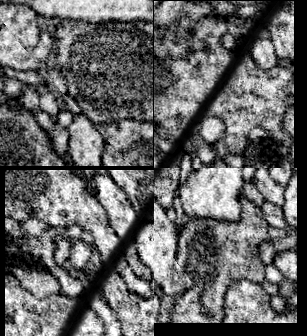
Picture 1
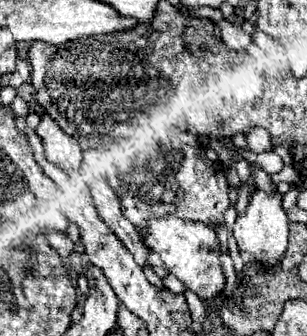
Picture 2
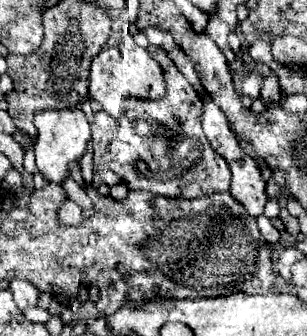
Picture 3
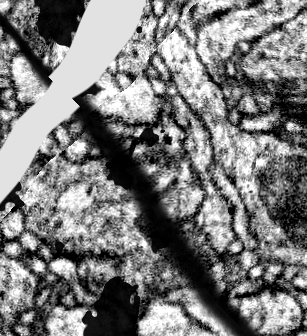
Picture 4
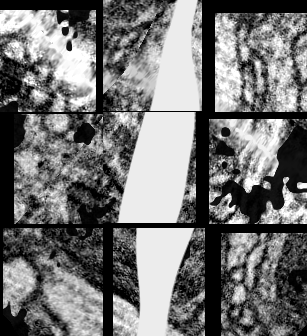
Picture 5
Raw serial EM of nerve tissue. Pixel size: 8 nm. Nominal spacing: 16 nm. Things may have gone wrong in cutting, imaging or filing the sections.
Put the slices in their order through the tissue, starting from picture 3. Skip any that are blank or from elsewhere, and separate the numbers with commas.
3, 1, 5, 4, 2

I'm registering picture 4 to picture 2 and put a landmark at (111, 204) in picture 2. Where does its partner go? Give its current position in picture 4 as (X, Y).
(194, 142)

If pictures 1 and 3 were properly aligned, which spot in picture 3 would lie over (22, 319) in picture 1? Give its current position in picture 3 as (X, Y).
(305, 13)

